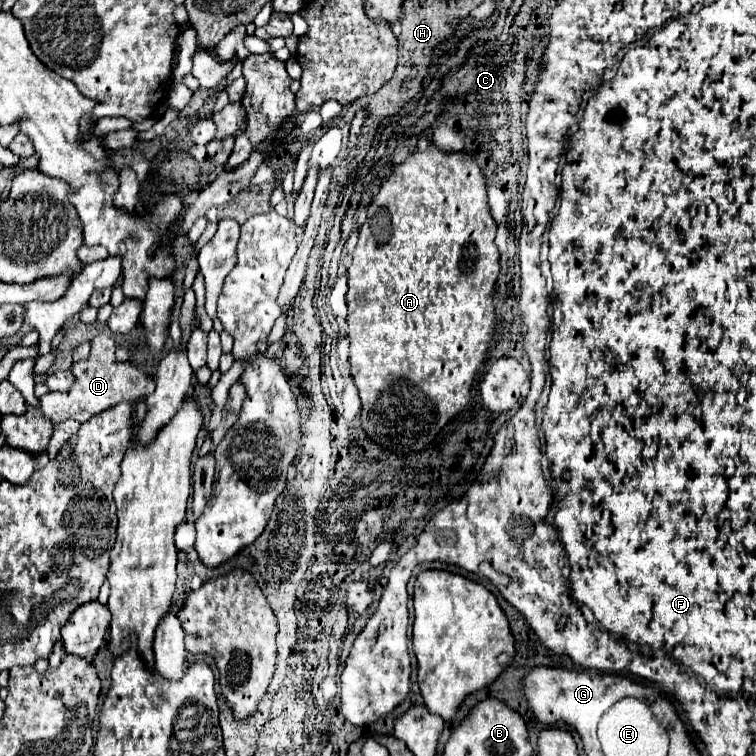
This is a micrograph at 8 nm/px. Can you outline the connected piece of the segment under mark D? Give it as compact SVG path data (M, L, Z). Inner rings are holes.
M100 332L92 342L96 342L96 344L92 344L90 356L72 366L72 374L76 378L74 384L68 390L48 392L40 398L40 408L46 414L46 418L50 418L52 424L64 422L68 418L86 422L92 416L96 416L120 402L142 400L154 392L154 380L142 368L132 366L128 362L116 362L116 358L112 354L114 346L104 344L104 342L114 342L108 332Z

